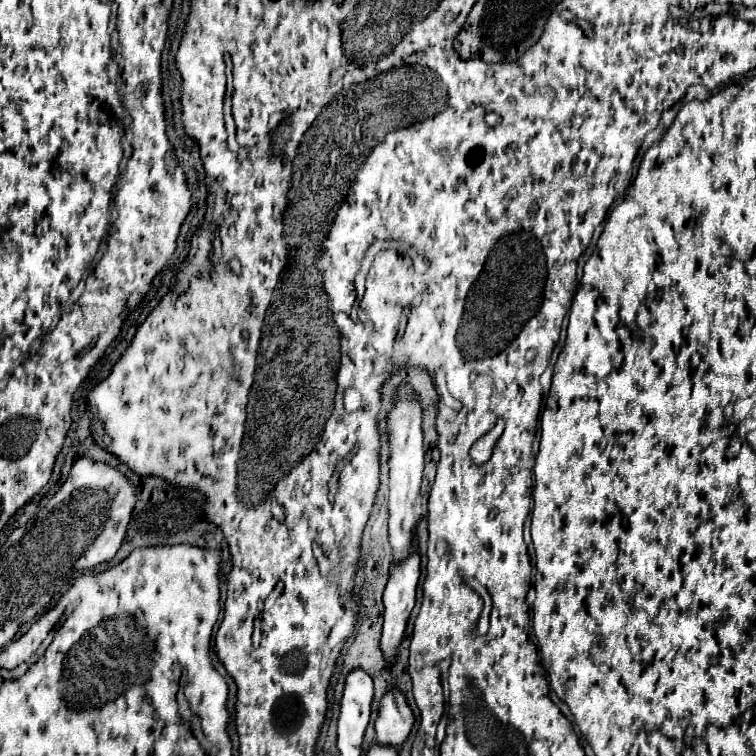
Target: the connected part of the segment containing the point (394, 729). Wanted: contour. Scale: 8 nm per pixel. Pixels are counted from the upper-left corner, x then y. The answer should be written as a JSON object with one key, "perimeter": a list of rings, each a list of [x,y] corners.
{"perimeter":[[[388,688],[380,700],[376,718],[376,740],[400,748],[414,726],[414,714],[408,706],[406,694],[398,688]]]}

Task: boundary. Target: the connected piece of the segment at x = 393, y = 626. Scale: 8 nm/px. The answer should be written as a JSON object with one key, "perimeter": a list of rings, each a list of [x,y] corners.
{"perimeter":[[[416,546],[416,554],[412,558],[408,558],[408,562],[400,562],[400,566],[396,566],[396,562],[392,562],[390,566],[390,580],[386,584],[384,590],[384,628],[382,628],[382,652],[388,660],[394,660],[396,656],[396,646],[402,640],[408,616],[414,608],[416,602],[416,584],[420,578],[420,552]]]}

